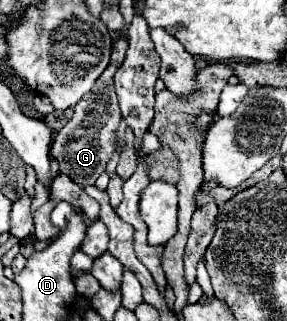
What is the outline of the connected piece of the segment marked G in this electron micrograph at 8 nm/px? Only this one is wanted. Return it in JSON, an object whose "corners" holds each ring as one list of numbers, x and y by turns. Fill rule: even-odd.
{"corners":[[116,37,112,45,112,61,108,69,98,77,96,85,92,91,88,91,78,105,74,107,72,119,56,133,54,143,52,143,52,155,60,163,60,173,66,173,76,181,78,185,92,185,100,173,106,169,106,163,110,155,116,151,118,141,116,141,116,129,120,123,120,107,118,107,118,95,114,91,114,73,122,65,128,49,128,39,126,37]]}

